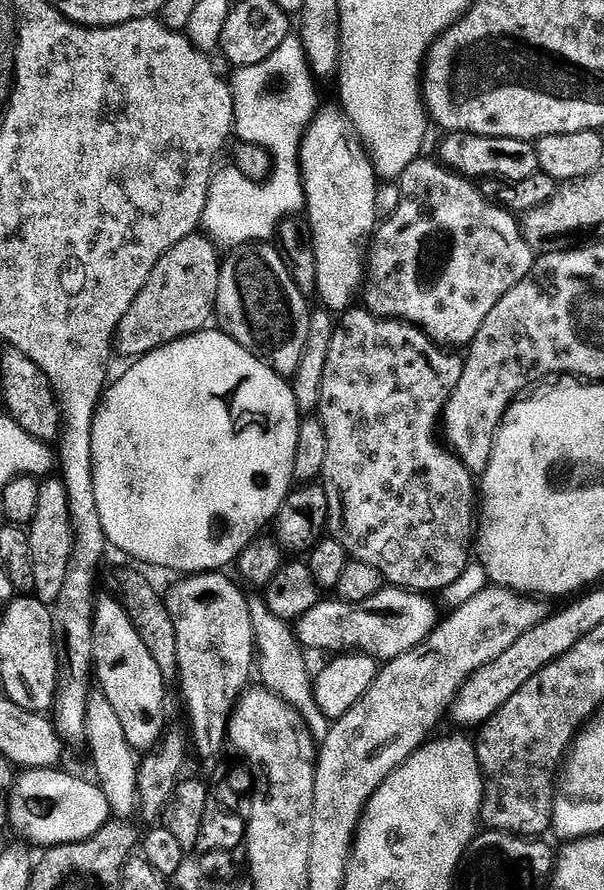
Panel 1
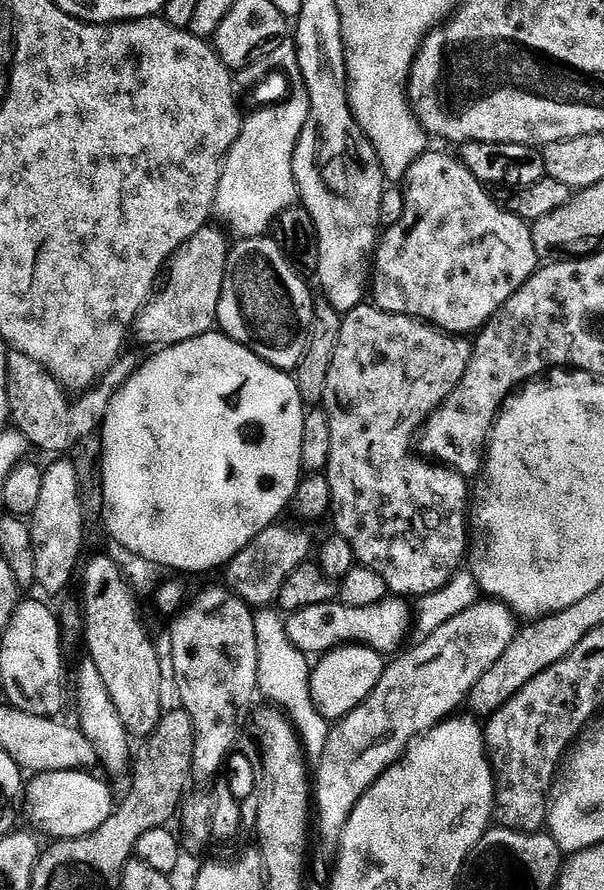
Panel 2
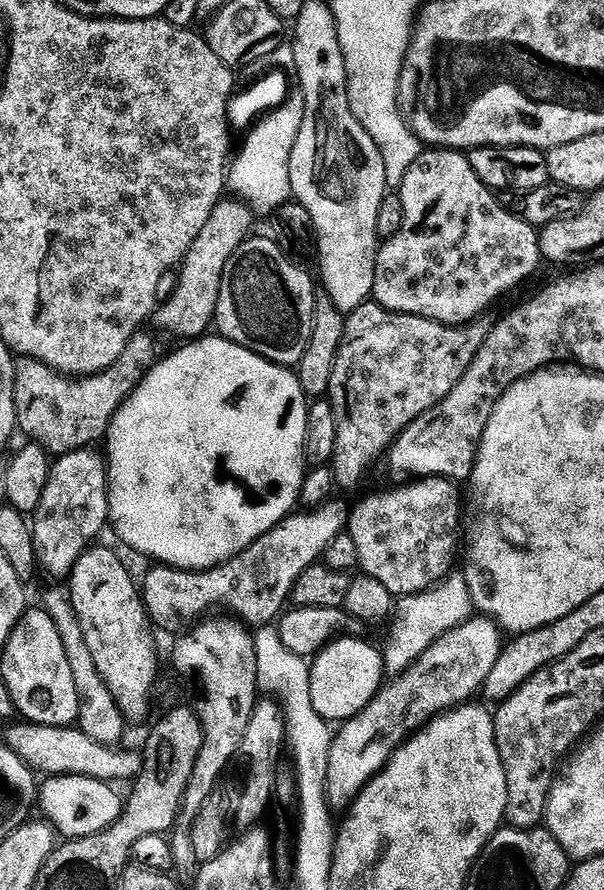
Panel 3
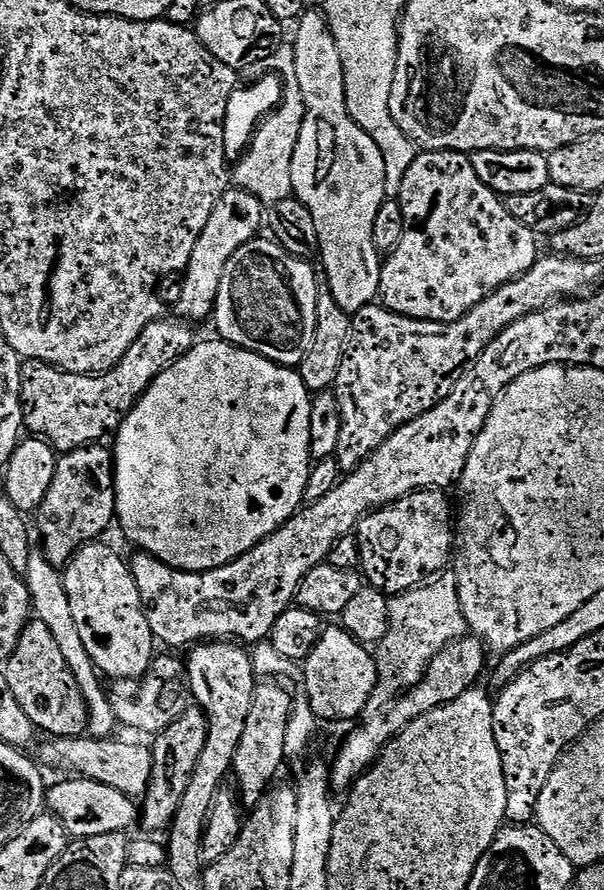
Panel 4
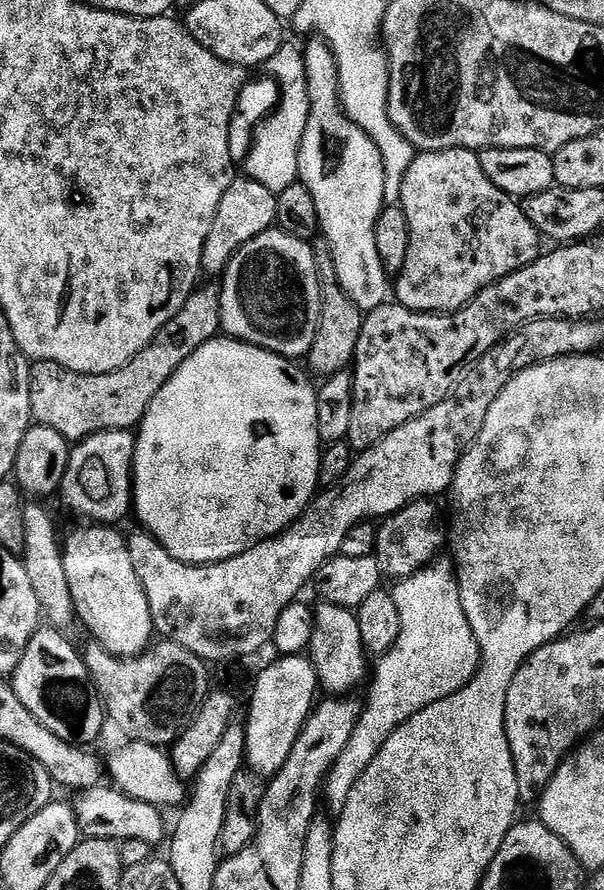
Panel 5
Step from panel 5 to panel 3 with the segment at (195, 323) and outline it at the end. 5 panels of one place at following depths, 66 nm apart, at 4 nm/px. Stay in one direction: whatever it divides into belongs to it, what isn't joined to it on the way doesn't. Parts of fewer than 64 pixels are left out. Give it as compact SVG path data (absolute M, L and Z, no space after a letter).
M144 330L137 332L114 368L77 380L29 356L19 357L14 374L17 429L21 433L24 431L31 443L40 445L45 452L56 458L91 449L95 440L103 441L120 405L158 359L156 344L146 333Z

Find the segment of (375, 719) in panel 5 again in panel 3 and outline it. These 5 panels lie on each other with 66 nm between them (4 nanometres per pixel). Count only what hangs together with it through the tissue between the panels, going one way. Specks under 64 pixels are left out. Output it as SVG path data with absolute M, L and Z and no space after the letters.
M449 578L439 586L429 588L427 592L419 592L413 596L401 596L398 600L398 616L400 612L400 622L396 628L394 640L390 641L388 646L383 647L382 653L384 657L384 666L389 673L399 674L410 667L418 657L427 650L431 644L438 638L442 638L442 634L446 634L451 628L456 628L463 624L470 616L470 605L472 604L472 596L468 593L466 582L462 578Z

